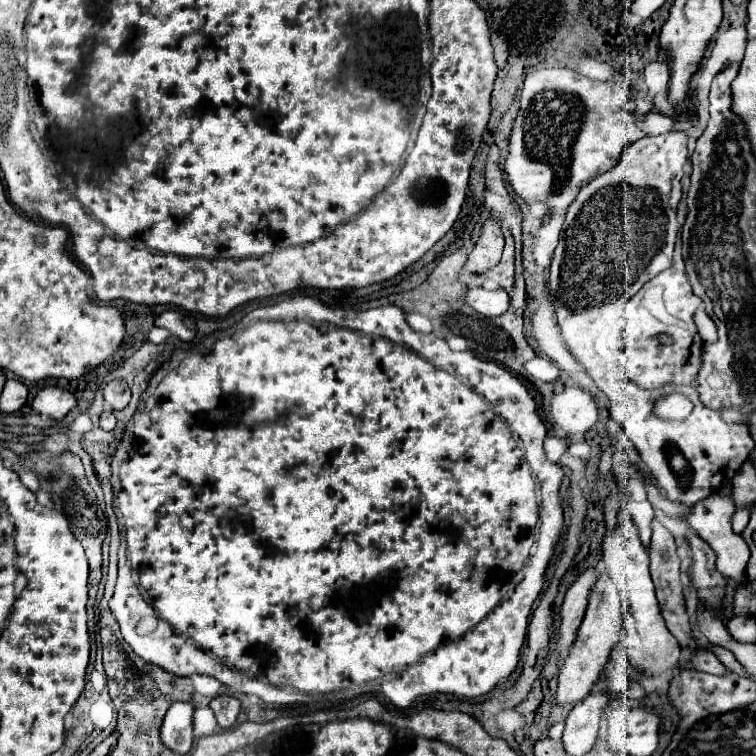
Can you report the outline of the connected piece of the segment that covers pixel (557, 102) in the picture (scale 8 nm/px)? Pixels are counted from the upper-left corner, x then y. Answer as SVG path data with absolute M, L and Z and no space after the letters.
M566 68L528 72L504 162L512 190L528 204L544 202L550 216L564 214L588 180L610 170L624 146L644 138L638 126L644 114L626 110L630 88L624 80L590 80Z

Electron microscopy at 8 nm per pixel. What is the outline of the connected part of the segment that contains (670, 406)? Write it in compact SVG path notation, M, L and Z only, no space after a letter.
M678 392L662 396L654 402L654 414L662 420L684 420L692 412L692 402Z

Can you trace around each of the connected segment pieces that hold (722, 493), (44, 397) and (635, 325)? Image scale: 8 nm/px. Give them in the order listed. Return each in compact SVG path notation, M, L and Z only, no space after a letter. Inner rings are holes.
M726 486L718 492L714 492L712 496L700 500L698 504L692 506L692 510L684 518L684 522L688 526L692 526L696 530L696 534L700 534L702 540L706 540L710 544L710 548L716 552L718 556L718 572L730 580L734 580L736 584L742 584L744 582L744 570L746 570L746 564L748 564L748 558L750 558L750 550L746 546L746 542L742 540L740 534L736 534L732 530L732 516L736 512L736 504L734 504L734 498L732 498L732 486Z
M46 386L38 392L38 396L32 402L32 408L36 412L48 414L54 420L62 420L72 408L76 408L76 398L72 392L58 388L58 386Z
M672 268L660 272L656 280L644 284L644 288L626 302L624 314L618 320L618 330L622 330L624 338L616 362L632 382L642 388L660 388L664 384L696 386L694 380L702 358L702 346L694 342L696 326L692 316L700 304L702 300L692 294L688 276L684 272L674 272ZM660 334L668 334L672 344L662 344L658 340ZM690 360L694 360L694 364L690 364Z

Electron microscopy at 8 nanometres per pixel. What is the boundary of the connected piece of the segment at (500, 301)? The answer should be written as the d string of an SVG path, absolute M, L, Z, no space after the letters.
M472 286L464 294L464 302L482 316L500 316L500 312L506 312L508 308L508 294L504 290L486 290L482 286Z

